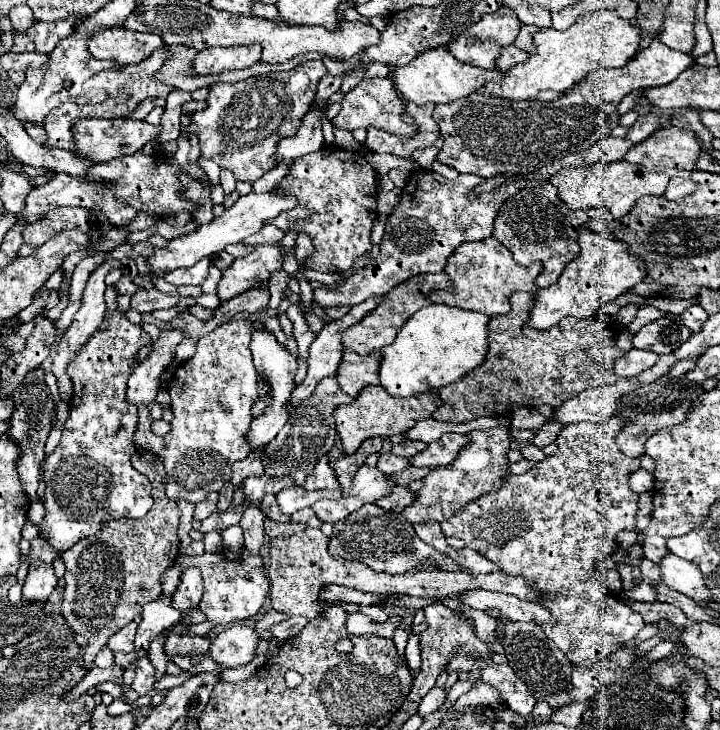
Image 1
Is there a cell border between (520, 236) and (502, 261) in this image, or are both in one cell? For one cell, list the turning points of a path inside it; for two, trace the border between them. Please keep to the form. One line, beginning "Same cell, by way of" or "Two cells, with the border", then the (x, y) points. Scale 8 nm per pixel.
Two cells, with the border (492, 236), (494, 240), (500, 241), (509, 249), (513, 259), (519, 265), (529, 266), (536, 262), (543, 265), (541, 274), (535, 279), (536, 288)

